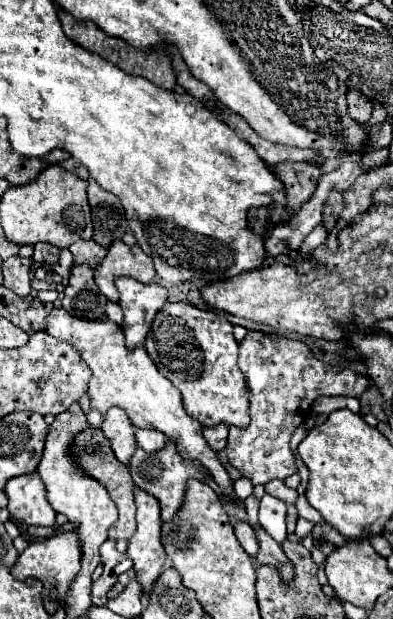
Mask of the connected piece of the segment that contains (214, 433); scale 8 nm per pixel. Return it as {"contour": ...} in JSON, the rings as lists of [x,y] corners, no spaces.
{"contour":[[[219,424],[219,426],[213,426],[213,428],[205,428],[205,440],[209,442],[209,446],[219,452],[225,448],[227,444],[227,434],[229,434],[229,428]]]}

